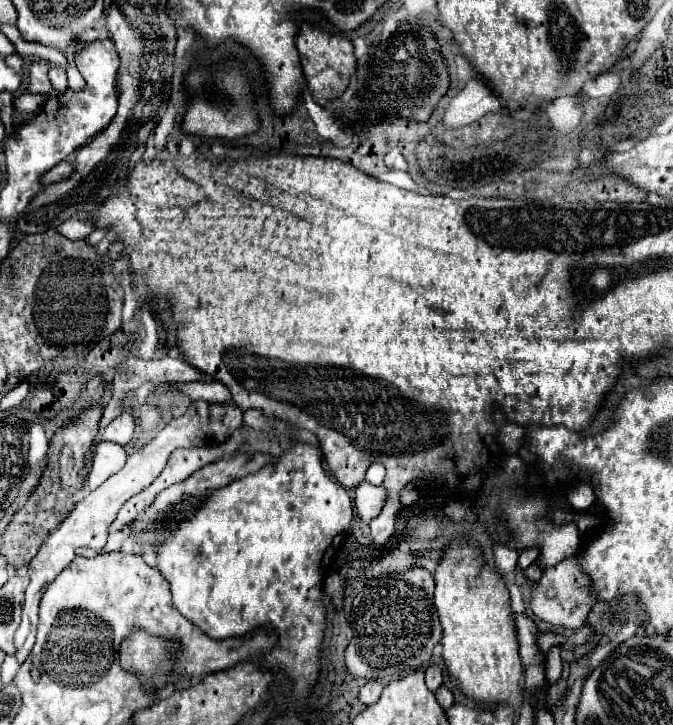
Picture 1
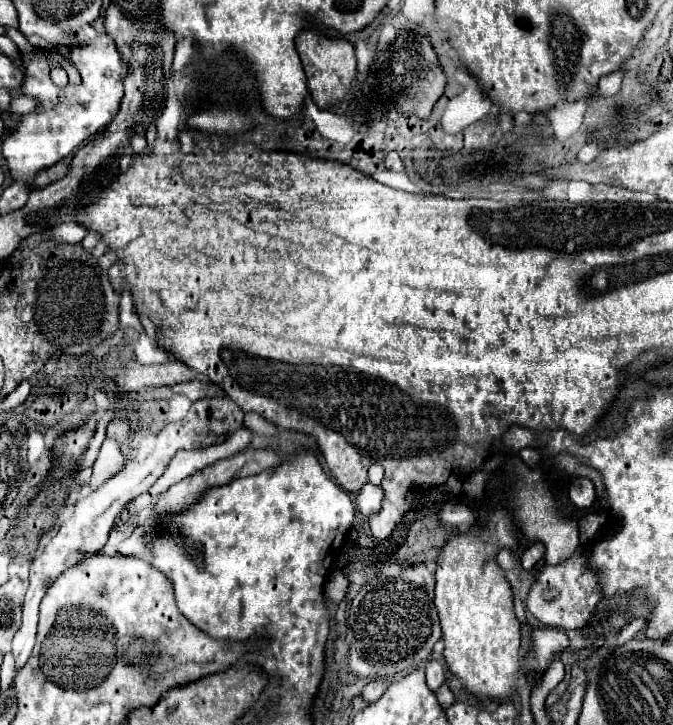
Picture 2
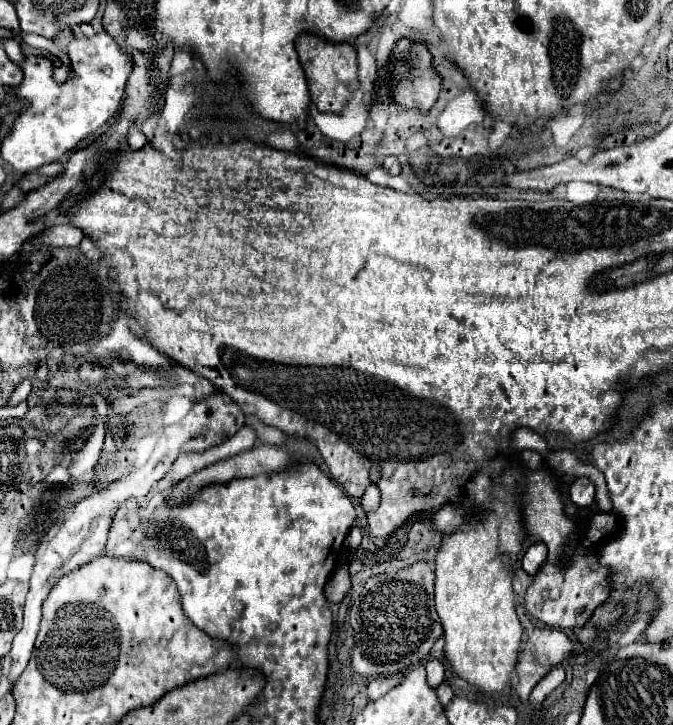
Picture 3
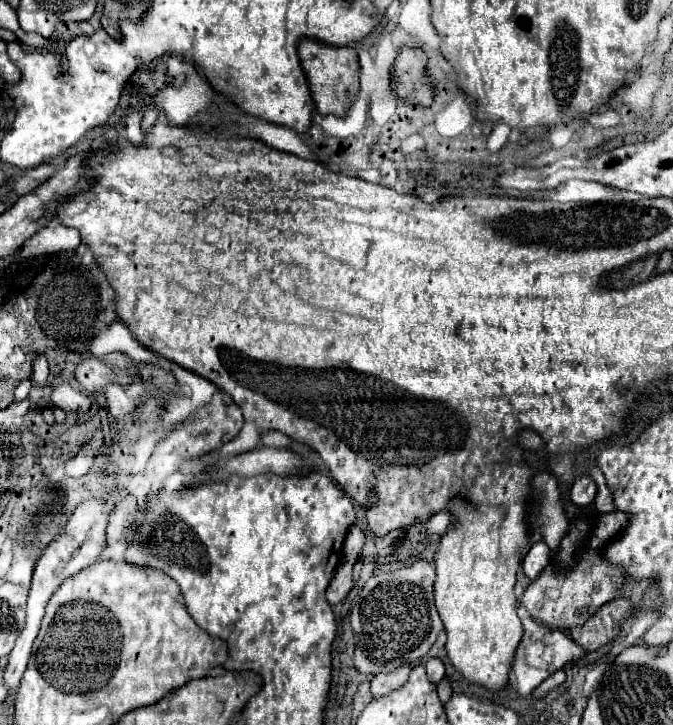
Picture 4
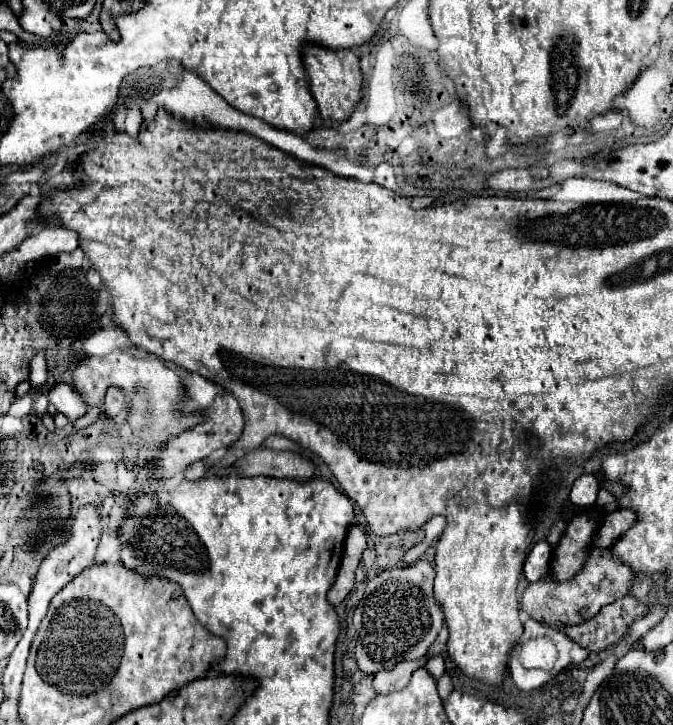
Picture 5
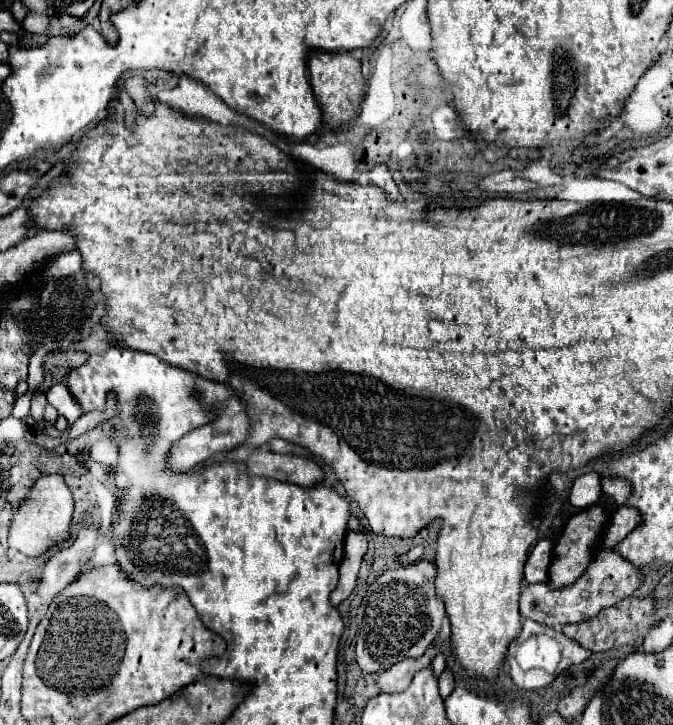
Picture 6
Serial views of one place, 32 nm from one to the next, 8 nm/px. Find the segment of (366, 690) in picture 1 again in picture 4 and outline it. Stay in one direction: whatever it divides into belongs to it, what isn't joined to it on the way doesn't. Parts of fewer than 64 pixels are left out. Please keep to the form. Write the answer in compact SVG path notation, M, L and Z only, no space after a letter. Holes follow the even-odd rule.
M412 666L410 668L398 668L398 672L390 672L390 674L378 674L372 678L370 682L370 692L372 692L372 698L380 698L380 696L386 696L388 692L392 692L394 688L400 688L406 680L408 680L408 674L410 674Z

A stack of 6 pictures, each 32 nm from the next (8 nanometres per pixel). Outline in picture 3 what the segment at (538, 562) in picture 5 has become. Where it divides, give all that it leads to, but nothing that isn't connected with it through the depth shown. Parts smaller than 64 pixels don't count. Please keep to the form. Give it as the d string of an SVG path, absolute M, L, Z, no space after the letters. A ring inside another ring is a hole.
M542 542L532 544L532 546L526 550L524 558L522 558L522 568L524 568L528 574L534 576L534 574L538 572L538 568L546 562L546 552L548 552L548 548L546 548Z

